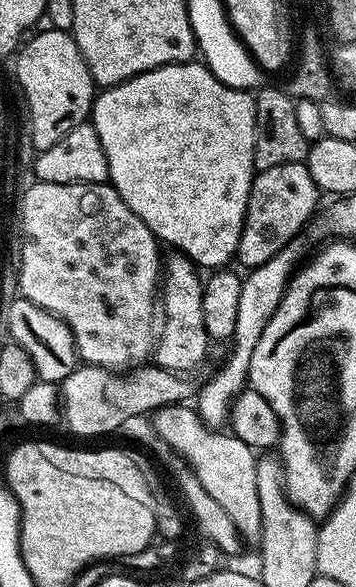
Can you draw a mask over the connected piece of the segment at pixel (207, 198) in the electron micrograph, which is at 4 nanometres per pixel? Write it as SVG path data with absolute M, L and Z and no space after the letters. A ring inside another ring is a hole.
M199 61L189 63L170 63L140 75L134 75L116 87L100 90L91 104L89 121L97 129L97 137L101 137L101 149L105 149L105 157L109 165L109 182L117 189L117 193L145 221L148 229L155 234L160 244L167 243L176 252L182 253L200 268L223 269L236 258L239 238L242 235L243 223L246 221L247 202L255 171L255 95L250 90L233 88L223 84L210 69Z

